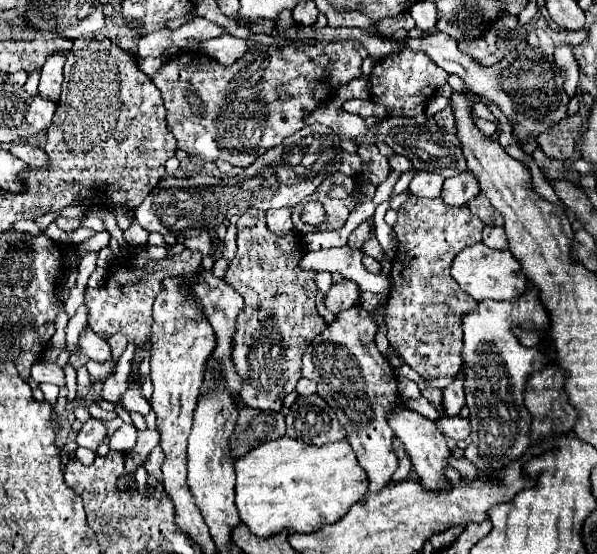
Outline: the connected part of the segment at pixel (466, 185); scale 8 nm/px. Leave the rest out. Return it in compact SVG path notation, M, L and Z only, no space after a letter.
M468 171L468 173L462 173L462 175L456 175L456 177L450 177L444 181L444 187L442 187L442 199L446 205L452 205L452 207L464 207L474 195L478 195L478 181L474 179L474 175Z

